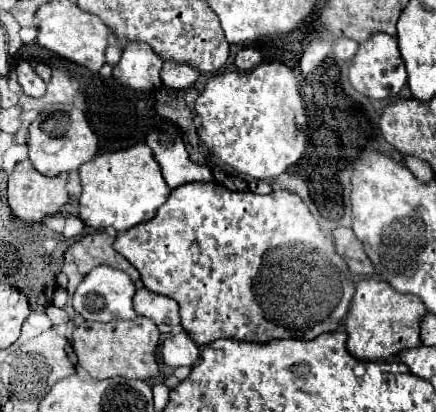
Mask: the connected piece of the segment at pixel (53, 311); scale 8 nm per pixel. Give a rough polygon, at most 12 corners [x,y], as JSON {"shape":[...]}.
{"shape":[[53,305],[46,314],[54,325],[69,321],[63,309]]}

